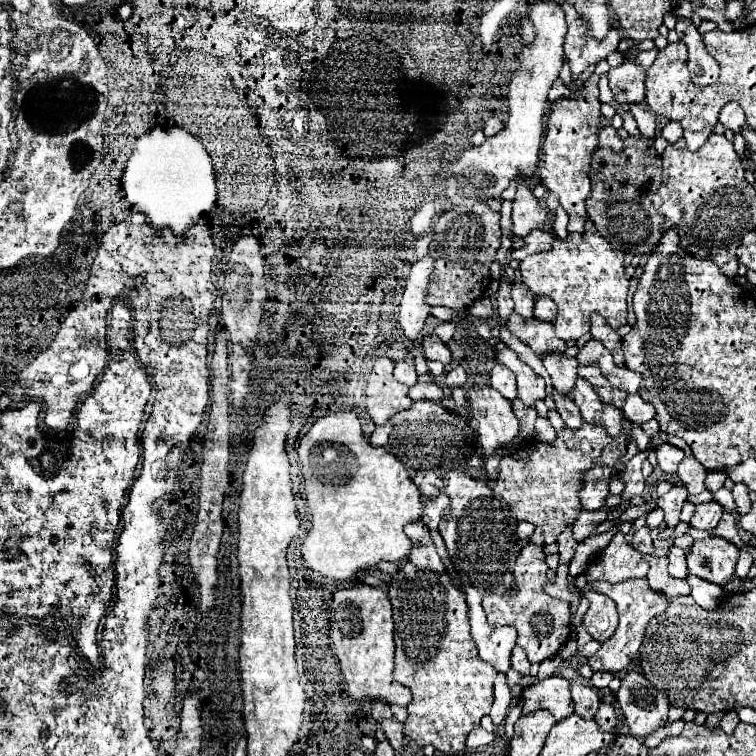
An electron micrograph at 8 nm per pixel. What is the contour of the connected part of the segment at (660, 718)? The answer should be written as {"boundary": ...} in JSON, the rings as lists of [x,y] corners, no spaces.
{"boundary":[[[627,671],[615,697],[631,733],[637,739],[643,739],[647,733],[667,725],[665,715],[669,711],[669,699],[641,673]]]}

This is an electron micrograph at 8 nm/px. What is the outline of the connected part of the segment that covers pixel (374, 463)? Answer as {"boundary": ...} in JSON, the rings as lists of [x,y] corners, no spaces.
{"boundary":[[[327,413],[319,417],[303,435],[303,453],[311,449],[311,441],[335,441],[347,445],[355,453],[355,477],[347,485],[335,489],[305,489],[305,505],[309,509],[309,533],[301,543],[305,563],[329,579],[351,579],[359,569],[375,567],[381,561],[401,561],[409,555],[411,541],[403,533],[407,523],[421,517],[421,493],[409,479],[407,469],[385,449],[369,445],[361,433],[355,413]]]}

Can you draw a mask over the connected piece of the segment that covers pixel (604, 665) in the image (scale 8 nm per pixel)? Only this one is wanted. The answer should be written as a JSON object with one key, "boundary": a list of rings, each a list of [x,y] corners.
{"boundary":[[[627,579],[627,581],[615,583],[615,585],[595,581],[595,583],[589,583],[589,587],[593,591],[599,591],[599,593],[611,597],[617,605],[617,611],[619,611],[619,627],[617,627],[615,635],[601,645],[601,649],[589,659],[589,665],[593,671],[613,671],[613,673],[623,671],[637,655],[649,619],[663,613],[663,609],[667,609],[667,597],[649,589],[647,579]]]}

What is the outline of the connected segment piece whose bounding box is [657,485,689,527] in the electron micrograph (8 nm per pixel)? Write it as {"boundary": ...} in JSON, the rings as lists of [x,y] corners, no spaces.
{"boundary":[[[673,485],[671,491],[667,491],[665,495],[661,495],[657,499],[657,507],[663,509],[665,513],[665,523],[669,527],[675,527],[679,523],[679,513],[681,513],[681,507],[683,503],[687,501],[687,489],[681,487],[681,485]]]}

